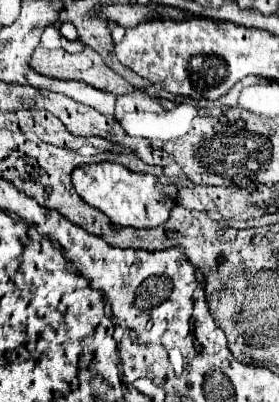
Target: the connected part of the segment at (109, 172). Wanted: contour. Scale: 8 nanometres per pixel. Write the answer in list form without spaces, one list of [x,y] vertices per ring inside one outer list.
[[[118,163],[80,165],[72,171],[72,185],[88,205],[100,209],[112,223],[136,229],[150,229],[166,223],[178,193],[176,185],[160,183],[154,175],[134,173]]]

